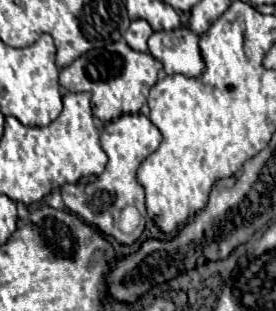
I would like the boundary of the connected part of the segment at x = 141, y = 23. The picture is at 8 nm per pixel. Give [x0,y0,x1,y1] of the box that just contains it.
[124,20,152,52]

